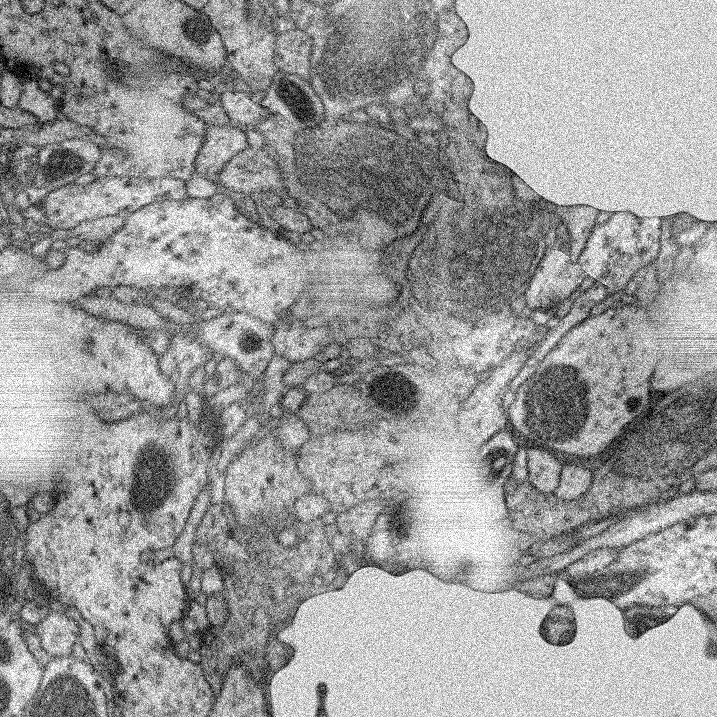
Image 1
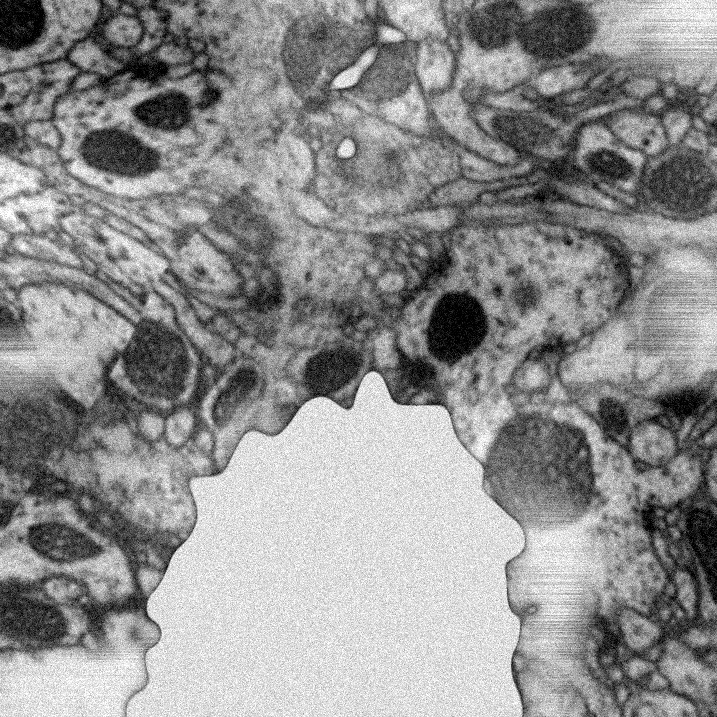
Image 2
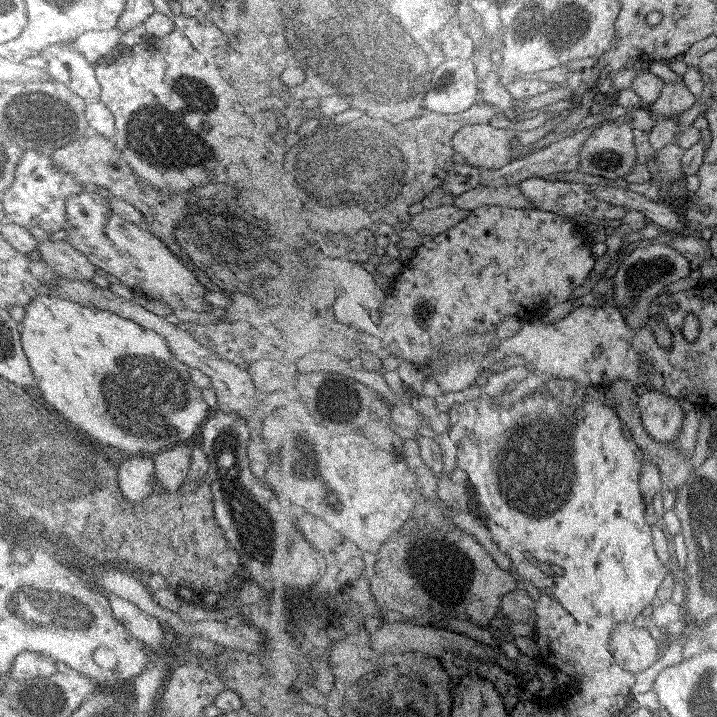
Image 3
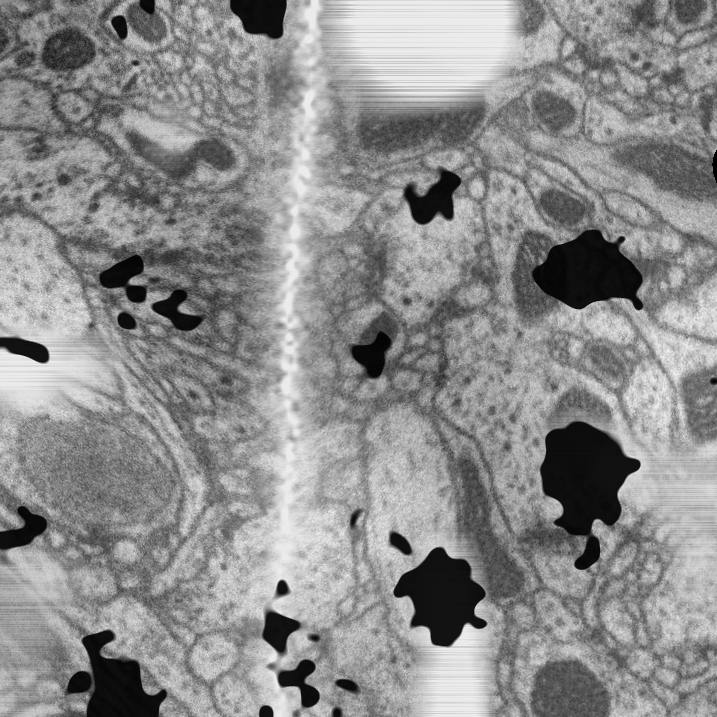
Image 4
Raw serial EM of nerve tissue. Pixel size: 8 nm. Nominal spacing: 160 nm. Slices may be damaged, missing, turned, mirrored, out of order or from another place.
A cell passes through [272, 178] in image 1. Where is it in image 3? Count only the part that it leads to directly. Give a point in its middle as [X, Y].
[563, 156]

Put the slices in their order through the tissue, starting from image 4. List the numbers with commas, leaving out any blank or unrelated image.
4, 2, 3, 1

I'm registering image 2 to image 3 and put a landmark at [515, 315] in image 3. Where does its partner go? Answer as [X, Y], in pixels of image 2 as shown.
[539, 335]

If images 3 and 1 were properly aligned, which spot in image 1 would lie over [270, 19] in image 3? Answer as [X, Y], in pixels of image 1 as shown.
[443, 26]

